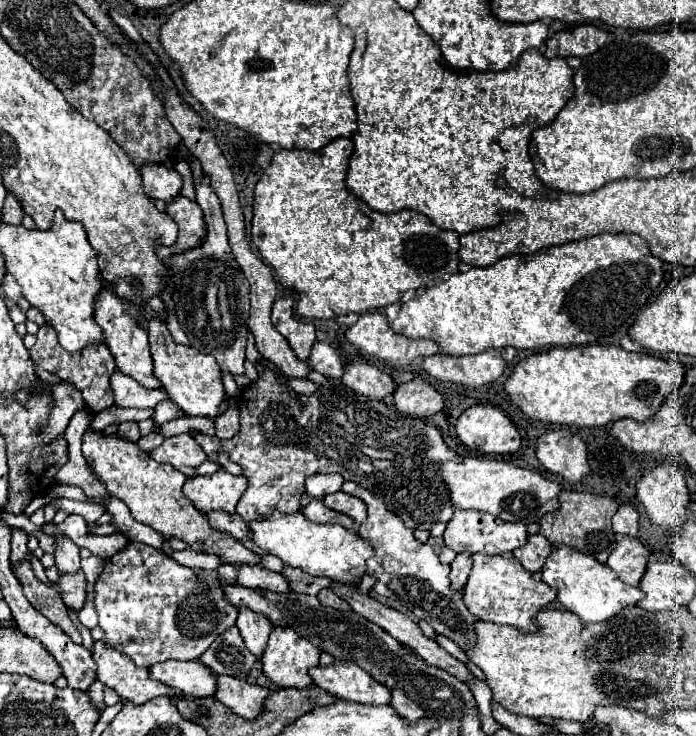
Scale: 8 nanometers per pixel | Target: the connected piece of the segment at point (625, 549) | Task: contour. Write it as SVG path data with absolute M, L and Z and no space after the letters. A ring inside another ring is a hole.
M624 536L618 542L616 550L610 554L606 564L620 576L620 580L624 580L630 586L638 586L640 578L646 572L648 556L650 556L648 550L638 538Z

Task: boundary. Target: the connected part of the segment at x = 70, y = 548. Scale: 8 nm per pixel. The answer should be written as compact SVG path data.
M54 536L56 544L54 544L54 558L56 558L56 566L60 570L60 574L72 574L76 570L80 570L80 548L68 538L68 536Z

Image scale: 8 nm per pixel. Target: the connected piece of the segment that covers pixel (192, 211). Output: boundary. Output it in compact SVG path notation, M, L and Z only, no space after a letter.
M178 196L176 200L168 202L166 214L180 226L180 234L178 234L178 240L174 246L170 246L170 248L160 246L158 254L162 260L168 260L172 254L192 250L204 242L204 238L206 238L204 212L194 200Z

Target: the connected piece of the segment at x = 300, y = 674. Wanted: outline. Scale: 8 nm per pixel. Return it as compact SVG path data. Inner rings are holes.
M274 628L268 638L266 650L262 654L262 666L264 674L280 688L310 688L314 686L314 682L310 680L308 668L316 666L318 658L320 658L320 648L316 648L310 640L296 636L292 628Z

